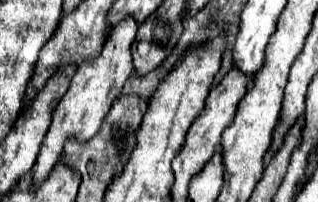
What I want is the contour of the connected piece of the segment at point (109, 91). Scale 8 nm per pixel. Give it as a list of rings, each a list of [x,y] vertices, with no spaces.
[[[126,16],[124,20],[120,20],[112,34],[108,36],[106,40],[106,46],[102,48],[102,52],[92,58],[92,60],[86,60],[78,66],[72,82],[70,82],[70,88],[68,92],[62,96],[62,100],[58,102],[58,106],[54,108],[54,114],[52,114],[52,122],[50,122],[50,128],[44,136],[44,142],[40,146],[40,154],[36,158],[36,164],[32,168],[32,174],[34,174],[34,186],[38,186],[42,180],[46,180],[46,176],[50,174],[52,166],[58,162],[60,154],[62,154],[62,146],[66,142],[66,138],[70,134],[74,134],[76,138],[92,138],[98,130],[100,130],[100,124],[104,120],[104,116],[108,114],[112,102],[118,98],[124,82],[128,80],[128,76],[134,74],[134,62],[132,62],[132,42],[136,38],[136,32],[138,32],[138,22],[134,22],[134,18]]]

